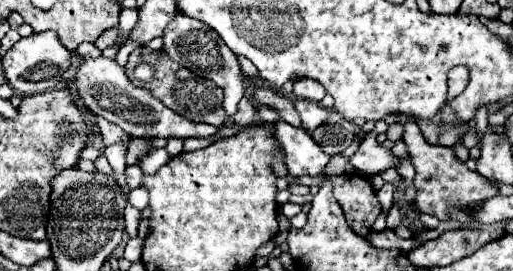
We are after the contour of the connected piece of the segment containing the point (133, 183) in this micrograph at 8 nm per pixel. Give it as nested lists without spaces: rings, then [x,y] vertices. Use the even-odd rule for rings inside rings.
[[[135,164],[135,166],[129,166],[129,168],[125,170],[125,176],[127,176],[127,186],[133,190],[133,188],[139,188],[141,178],[143,178],[143,170]]]

